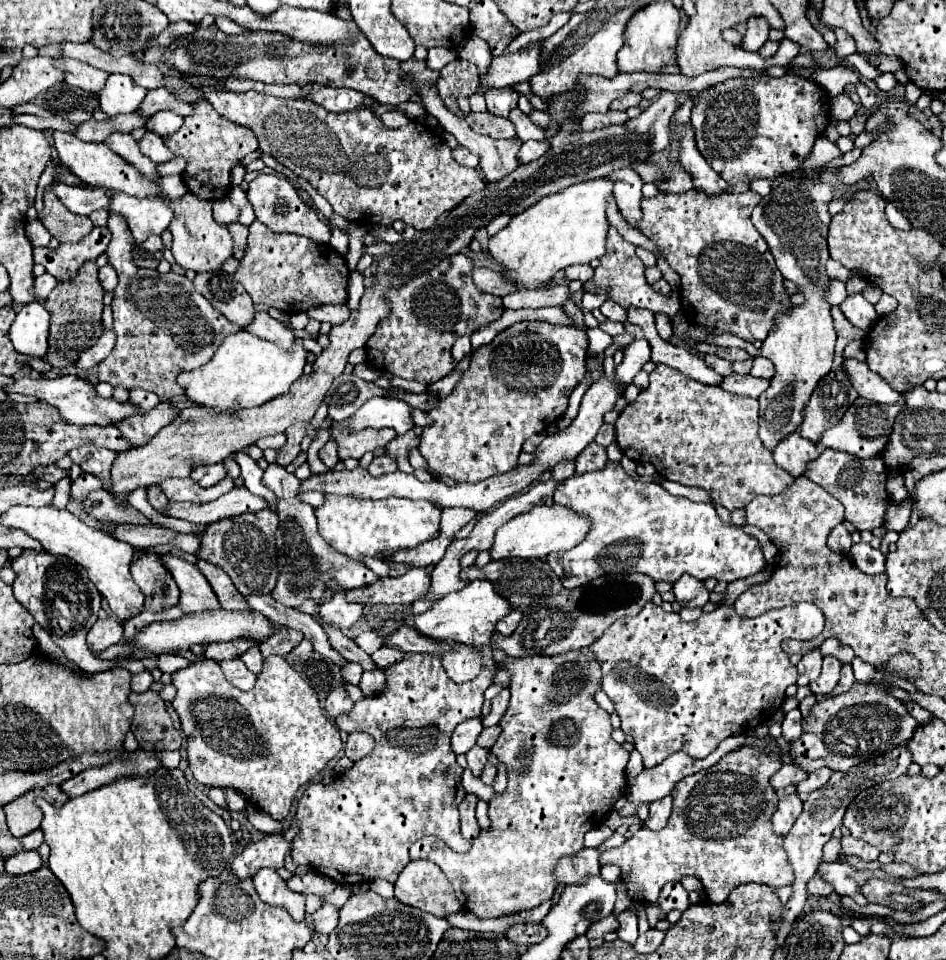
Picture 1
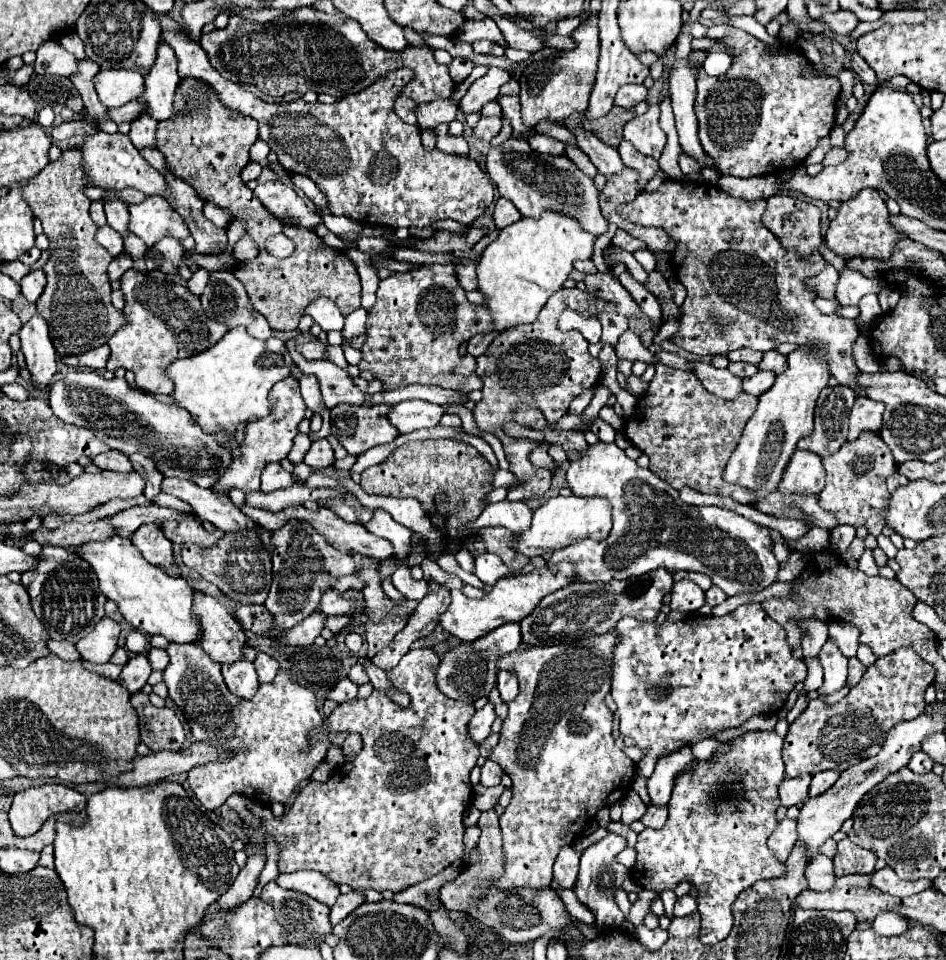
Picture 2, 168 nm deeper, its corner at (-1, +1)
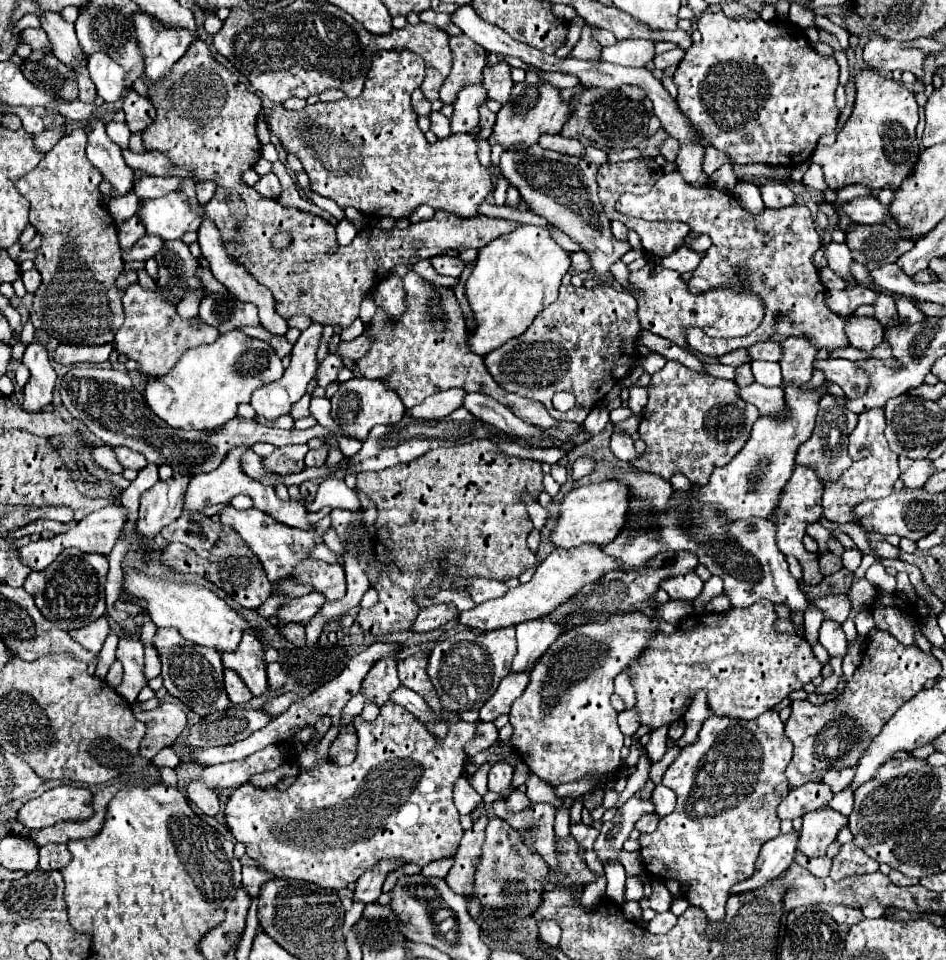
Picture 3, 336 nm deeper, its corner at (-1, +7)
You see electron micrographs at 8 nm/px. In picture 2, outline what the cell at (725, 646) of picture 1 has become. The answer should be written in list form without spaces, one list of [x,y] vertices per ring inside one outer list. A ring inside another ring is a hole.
[[[747,603],[737,607],[733,613],[727,613],[723,617],[685,617],[683,621],[671,623],[657,623],[657,621],[637,621],[633,617],[623,617],[617,625],[615,625],[615,635],[617,635],[617,645],[613,649],[613,673],[611,673],[611,697],[617,703],[617,713],[621,717],[621,735],[625,737],[633,737],[635,745],[645,753],[645,757],[637,763],[637,775],[641,777],[649,777],[653,773],[653,767],[657,763],[657,759],[661,755],[669,755],[681,747],[693,747],[695,743],[703,741],[703,739],[711,739],[713,735],[727,731],[727,729],[735,729],[741,727],[747,719],[755,717],[755,715],[775,715],[783,703],[787,701],[787,695],[791,693],[791,689],[795,687],[795,683],[805,681],[807,677],[807,667],[803,661],[795,661],[789,645],[785,643],[785,629],[779,627],[779,623],[775,623],[773,619],[769,619],[769,615],[765,615],[765,611],[761,611],[759,603]]]

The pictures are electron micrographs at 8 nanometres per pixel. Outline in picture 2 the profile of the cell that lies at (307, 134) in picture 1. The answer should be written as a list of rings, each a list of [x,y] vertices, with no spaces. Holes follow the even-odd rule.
[[[159,15],[159,19],[163,37],[173,47],[179,59],[179,77],[205,81],[217,93],[223,107],[253,117],[259,123],[259,139],[265,141],[273,153],[277,153],[279,163],[287,171],[301,173],[317,183],[317,187],[325,193],[333,215],[345,215],[359,223],[375,223],[391,229],[423,229],[431,227],[439,219],[455,219],[463,225],[471,225],[493,203],[493,185],[487,179],[485,171],[477,165],[477,161],[461,159],[459,155],[449,155],[439,149],[425,151],[425,147],[421,145],[421,129],[417,125],[403,123],[393,113],[393,103],[399,97],[401,87],[409,79],[413,79],[413,71],[399,69],[395,73],[389,73],[385,79],[379,79],[361,93],[347,95],[345,99],[339,99],[333,105],[325,105],[319,101],[305,103],[303,99],[291,103],[267,103],[253,95],[247,87],[217,75],[199,43],[193,43],[191,39],[185,39],[185,35],[181,35],[179,23],[175,23],[167,15]]]

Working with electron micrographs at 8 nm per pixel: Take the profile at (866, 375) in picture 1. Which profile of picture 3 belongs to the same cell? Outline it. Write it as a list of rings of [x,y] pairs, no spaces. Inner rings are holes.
[[[667,173],[657,181],[657,185],[647,195],[641,195],[641,197],[631,195],[631,193],[621,195],[621,201],[617,201],[617,211],[625,213],[629,217],[639,217],[639,219],[677,219],[677,221],[687,223],[691,227],[691,231],[695,231],[695,233],[711,233],[713,245],[709,247],[707,255],[703,257],[699,267],[693,271],[693,277],[689,281],[689,289],[693,293],[705,293],[713,287],[729,285],[731,289],[753,289],[753,293],[757,293],[765,301],[765,307],[767,307],[765,317],[763,317],[759,329],[755,329],[747,337],[713,339],[713,337],[705,337],[705,333],[701,333],[701,329],[687,329],[687,343],[693,351],[707,355],[707,357],[721,357],[729,351],[749,347],[759,341],[781,343],[791,335],[807,337],[819,349],[823,349],[823,347],[839,349],[839,347],[849,345],[847,335],[845,335],[847,317],[839,317],[833,311],[829,311],[829,307],[825,305],[825,287],[819,281],[819,271],[811,263],[815,251],[821,247],[821,241],[815,231],[815,221],[811,217],[811,211],[805,205],[765,209],[761,215],[753,215],[747,209],[743,209],[733,195],[723,193],[715,185],[693,187],[681,177],[681,173]]]

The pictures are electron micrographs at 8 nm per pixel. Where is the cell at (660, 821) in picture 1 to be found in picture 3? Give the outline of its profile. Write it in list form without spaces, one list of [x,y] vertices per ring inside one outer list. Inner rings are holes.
[[[645,815],[645,817],[641,817],[641,819],[635,823],[635,829],[641,831],[641,833],[653,833],[655,827],[657,827],[657,821],[659,821],[657,815]]]

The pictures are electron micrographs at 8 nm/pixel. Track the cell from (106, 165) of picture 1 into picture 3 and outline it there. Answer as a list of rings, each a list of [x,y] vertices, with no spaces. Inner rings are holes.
[[[111,121],[111,123],[107,123],[107,133],[109,133],[109,137],[119,145],[119,147],[127,147],[129,145],[129,135],[131,135],[131,131],[129,131],[129,127],[125,125],[125,123],[115,123],[115,121]]]

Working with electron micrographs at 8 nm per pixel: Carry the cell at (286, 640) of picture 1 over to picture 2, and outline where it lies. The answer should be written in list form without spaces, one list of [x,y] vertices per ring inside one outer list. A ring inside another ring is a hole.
[[[317,613],[317,615],[309,615],[309,619],[297,623],[297,627],[291,627],[289,631],[285,631],[285,635],[279,637],[279,641],[283,645],[311,645],[315,641],[315,637],[321,633],[321,629],[325,621],[324,613]]]

